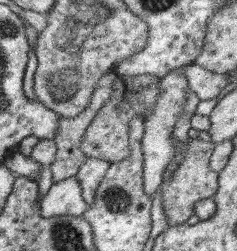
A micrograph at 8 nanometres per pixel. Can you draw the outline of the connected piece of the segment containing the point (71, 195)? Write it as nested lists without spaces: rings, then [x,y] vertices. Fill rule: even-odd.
[[[76,176],[52,184],[41,202],[41,214],[46,219],[80,217],[87,208]]]

